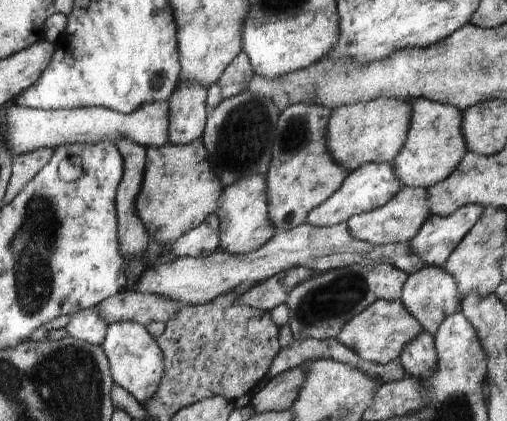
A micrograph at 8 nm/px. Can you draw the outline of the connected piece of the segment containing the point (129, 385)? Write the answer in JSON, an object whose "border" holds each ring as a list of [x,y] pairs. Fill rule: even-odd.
{"border":[[[132,321],[107,325],[104,341],[100,346],[109,359],[113,380],[122,389],[130,392],[130,395],[133,395],[134,399],[142,405],[154,397],[154,393],[161,386],[162,376],[166,373],[165,358],[161,347],[158,347],[157,340],[146,331],[144,325]]]}

